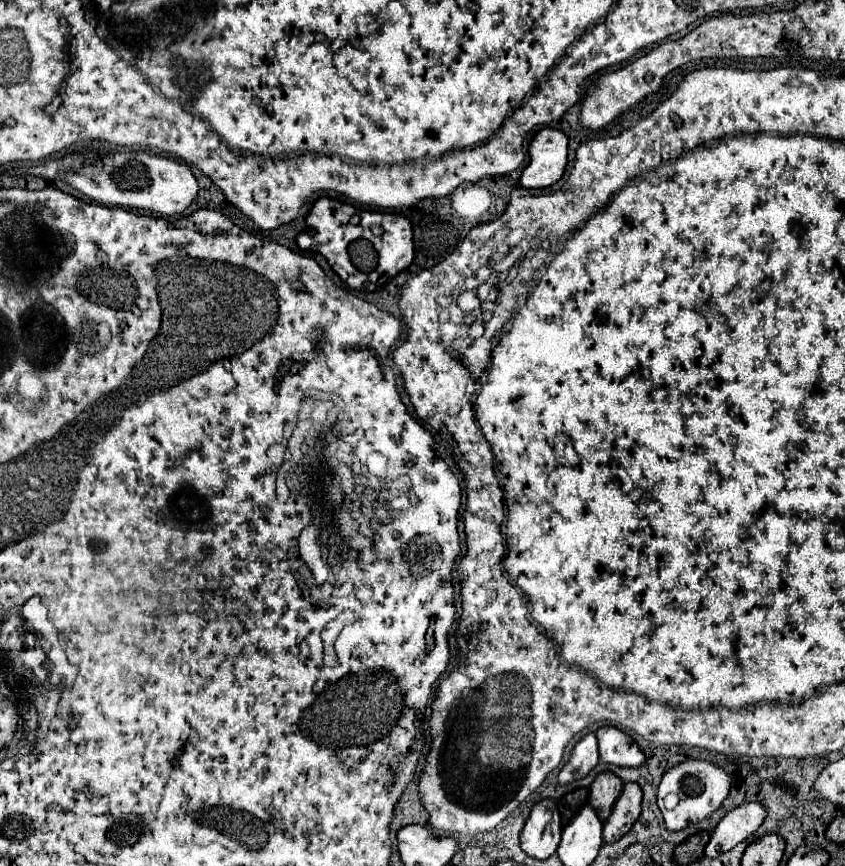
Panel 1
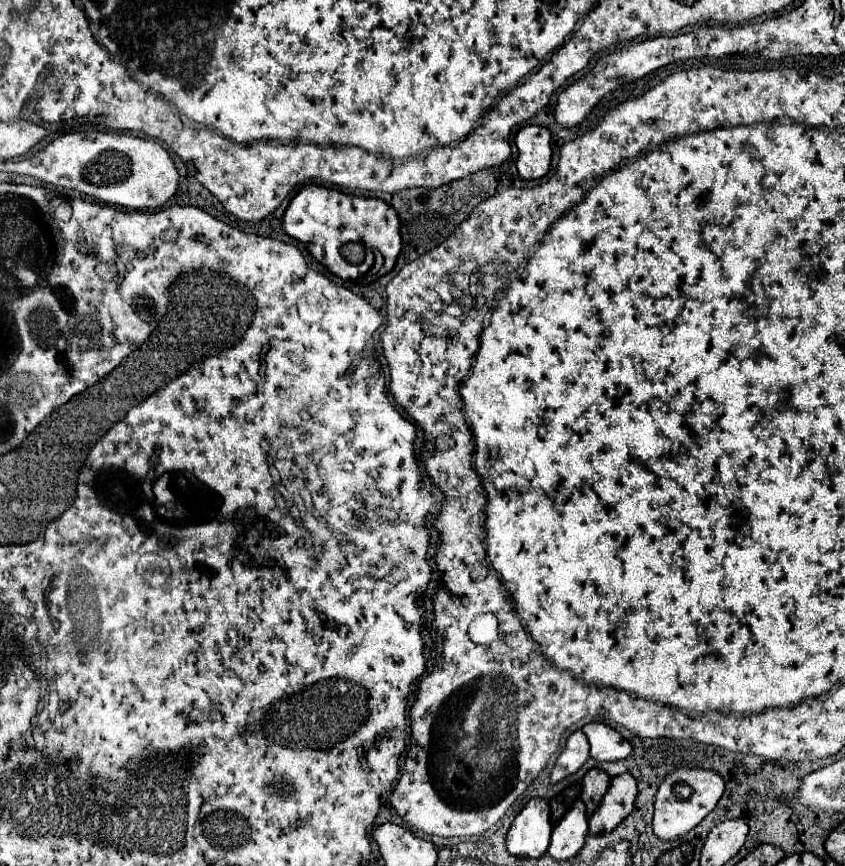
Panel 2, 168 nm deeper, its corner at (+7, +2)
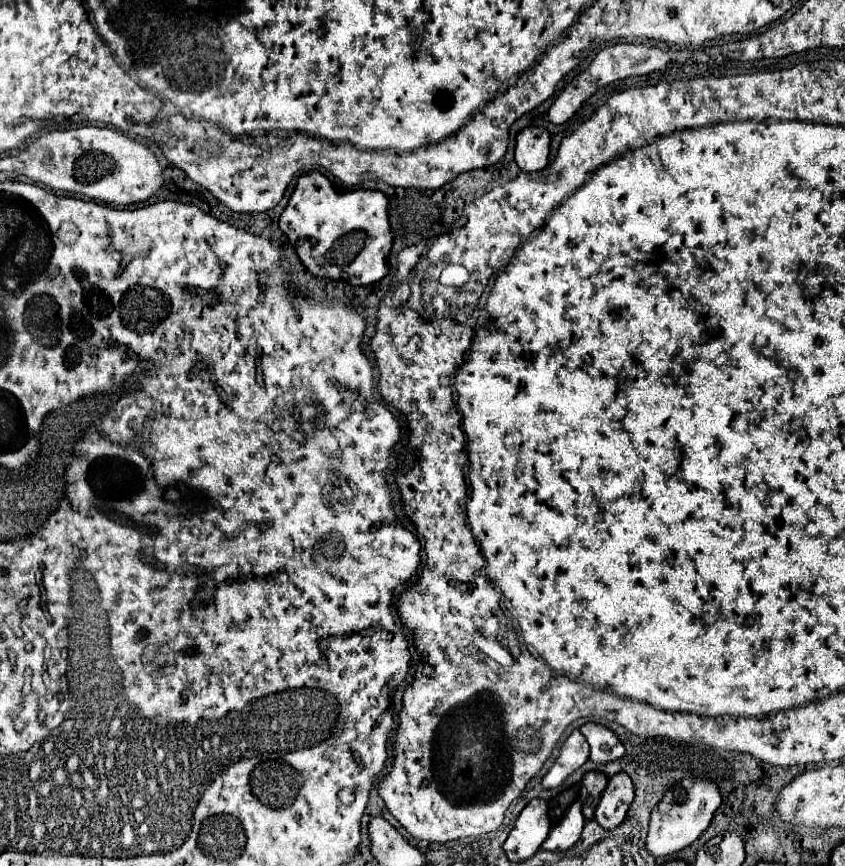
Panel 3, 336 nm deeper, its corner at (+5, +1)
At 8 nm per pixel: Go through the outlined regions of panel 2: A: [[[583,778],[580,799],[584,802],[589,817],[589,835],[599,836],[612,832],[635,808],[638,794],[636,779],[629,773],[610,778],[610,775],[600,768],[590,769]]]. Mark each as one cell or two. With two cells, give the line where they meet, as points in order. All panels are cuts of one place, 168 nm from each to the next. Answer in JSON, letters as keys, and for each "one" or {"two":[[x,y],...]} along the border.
{"A":{"two":[[611,778],[605,794],[590,817]]}}

